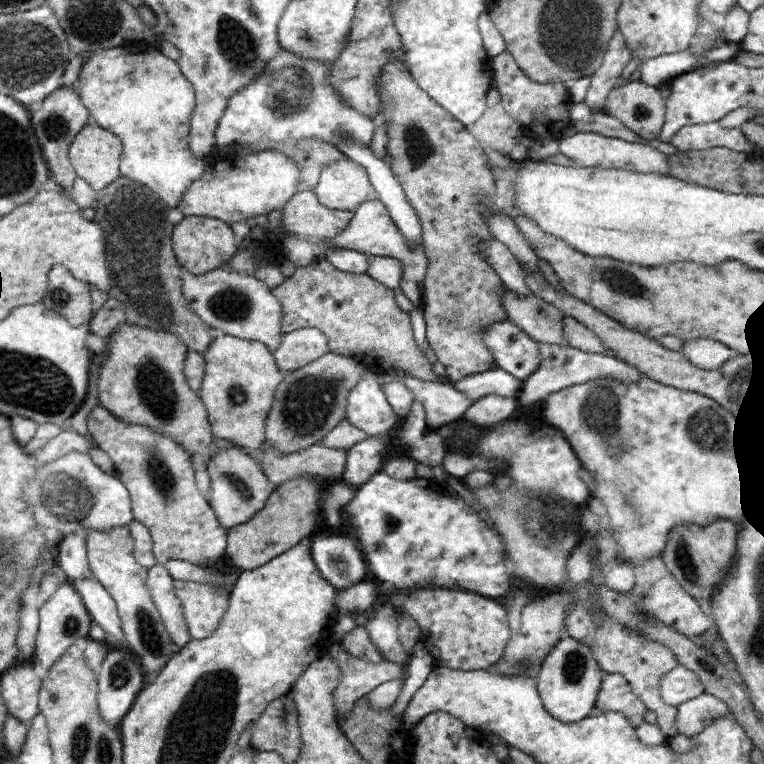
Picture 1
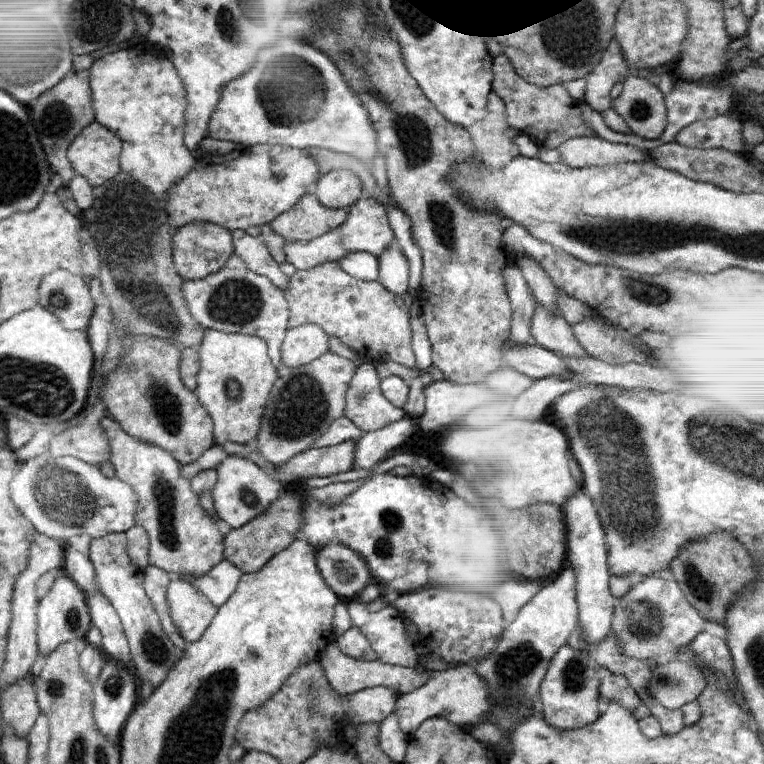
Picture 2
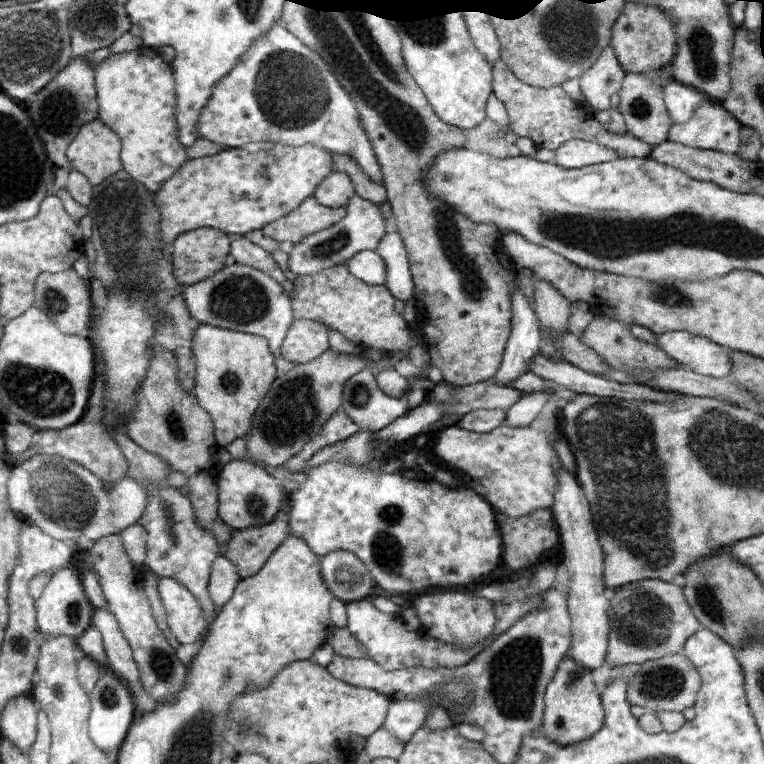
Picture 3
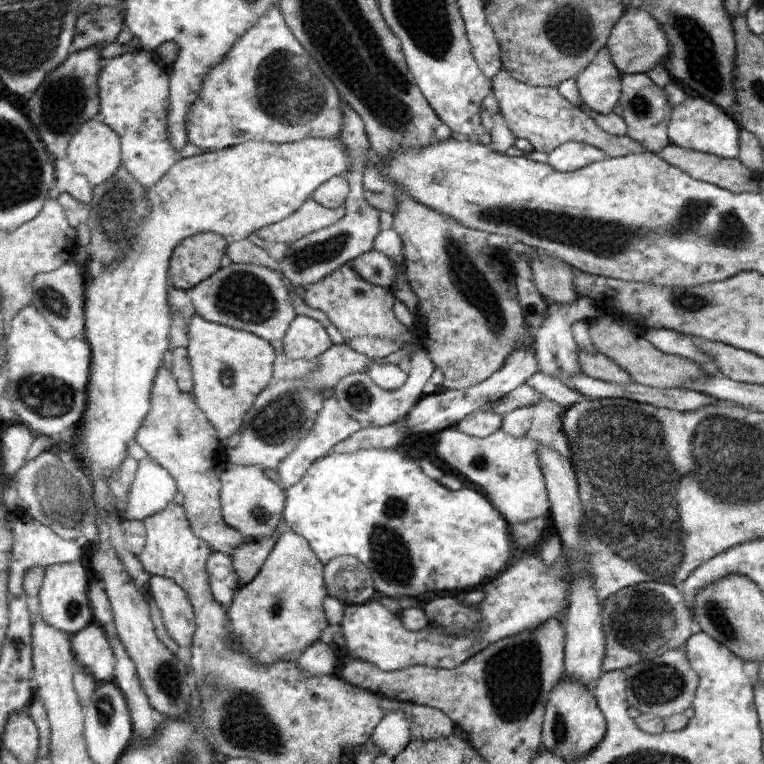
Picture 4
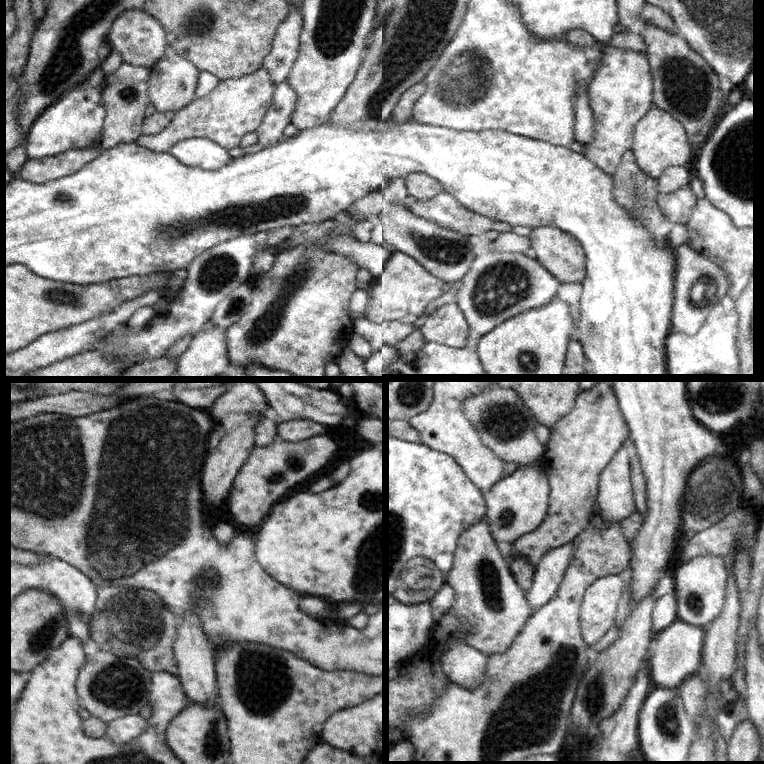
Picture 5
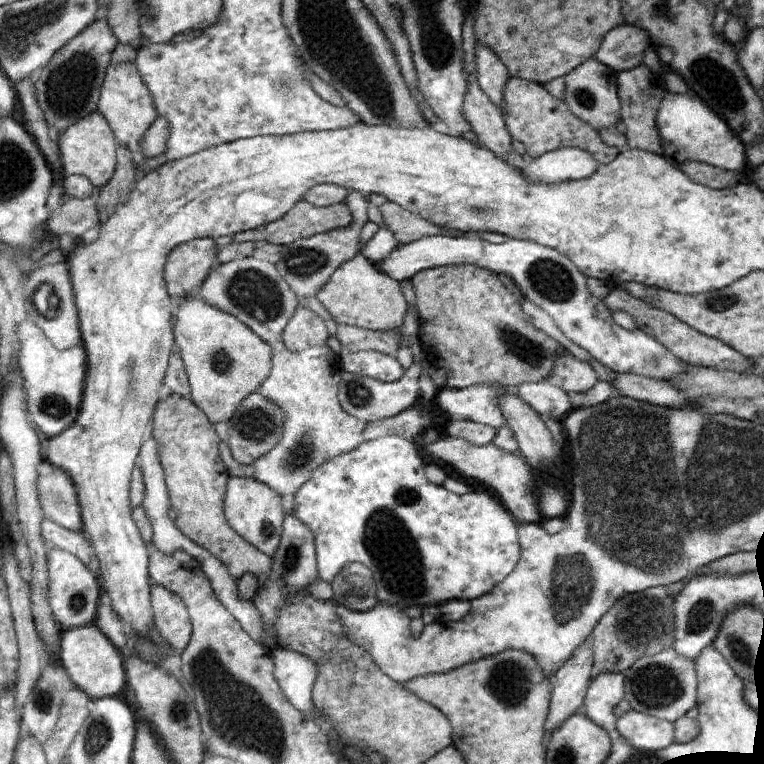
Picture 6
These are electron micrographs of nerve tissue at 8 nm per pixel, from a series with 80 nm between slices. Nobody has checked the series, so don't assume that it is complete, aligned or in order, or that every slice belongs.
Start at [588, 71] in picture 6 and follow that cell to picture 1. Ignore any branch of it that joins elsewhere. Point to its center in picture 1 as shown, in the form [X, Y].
[618, 56]

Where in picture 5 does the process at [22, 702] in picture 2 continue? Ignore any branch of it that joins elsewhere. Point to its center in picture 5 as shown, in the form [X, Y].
[742, 751]

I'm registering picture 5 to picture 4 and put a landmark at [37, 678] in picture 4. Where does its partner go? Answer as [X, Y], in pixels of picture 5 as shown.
[732, 675]

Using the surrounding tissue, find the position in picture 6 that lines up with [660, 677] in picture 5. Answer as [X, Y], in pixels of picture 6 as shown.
[109, 680]

